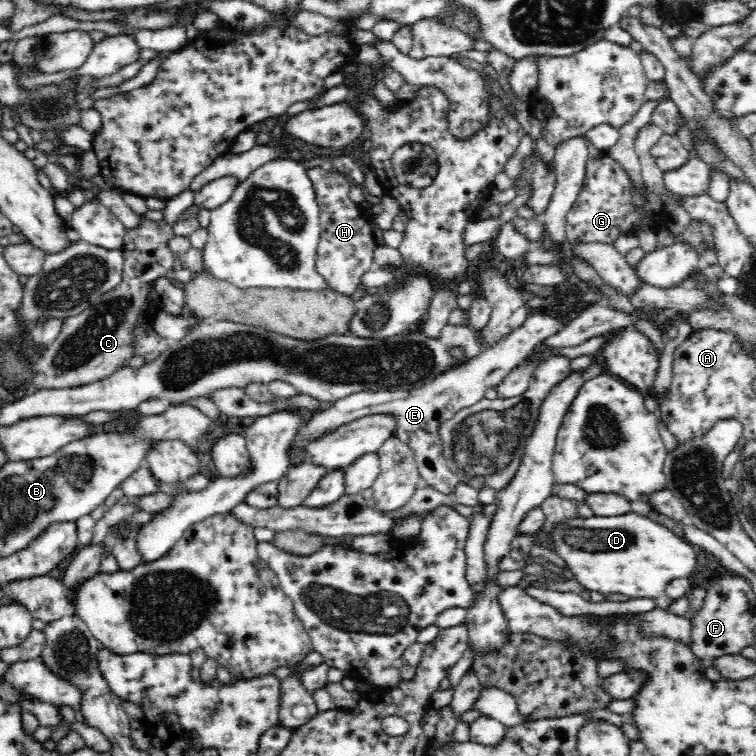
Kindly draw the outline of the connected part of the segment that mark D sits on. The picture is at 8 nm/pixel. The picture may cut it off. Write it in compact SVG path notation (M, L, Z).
M636 512L618 516L596 516L565 520L557 524L551 532L554 551L566 562L584 588L602 594L622 594L629 599L652 599L656 607L667 611L674 602L666 593L669 583L675 579L689 579L698 573L698 548L686 538L676 535L663 524L652 520L650 516Z

